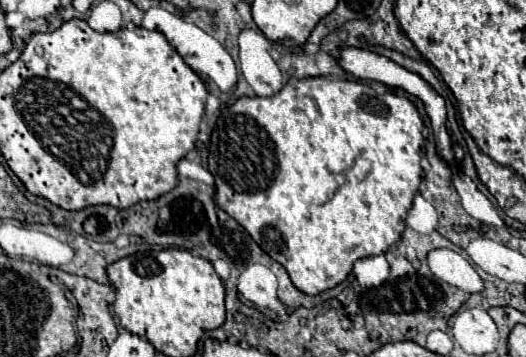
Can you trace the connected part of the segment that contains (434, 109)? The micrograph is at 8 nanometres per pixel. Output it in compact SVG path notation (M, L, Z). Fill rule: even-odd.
M344 46L340 48L340 56L336 58L338 66L344 68L346 72L352 72L356 74L358 78L364 78L364 80L376 80L376 82L382 82L390 88L402 88L406 90L408 94L420 98L424 102L424 108L426 108L426 114L430 116L432 120L432 128L434 128L434 136L436 136L436 144L438 144L438 152L448 160L448 162L454 162L456 160L456 154L452 152L452 142L450 142L450 136L446 132L446 104L444 104L444 98L416 72L410 72L406 70L404 66L392 62L390 58L382 56L382 54L376 54L372 50L364 50L364 48L356 48L356 46Z

